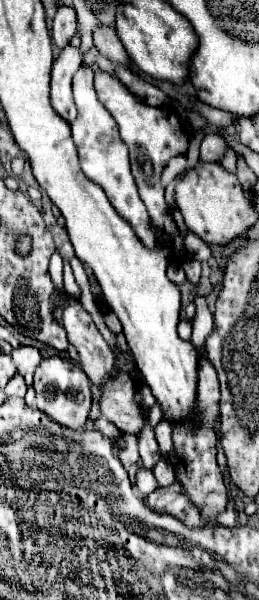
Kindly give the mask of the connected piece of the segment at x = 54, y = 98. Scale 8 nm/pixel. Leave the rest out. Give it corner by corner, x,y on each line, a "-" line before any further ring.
66,46
52,64
50,102
66,122
72,122
76,118
76,104
72,100
72,76
80,68
80,64
82,56
72,46

